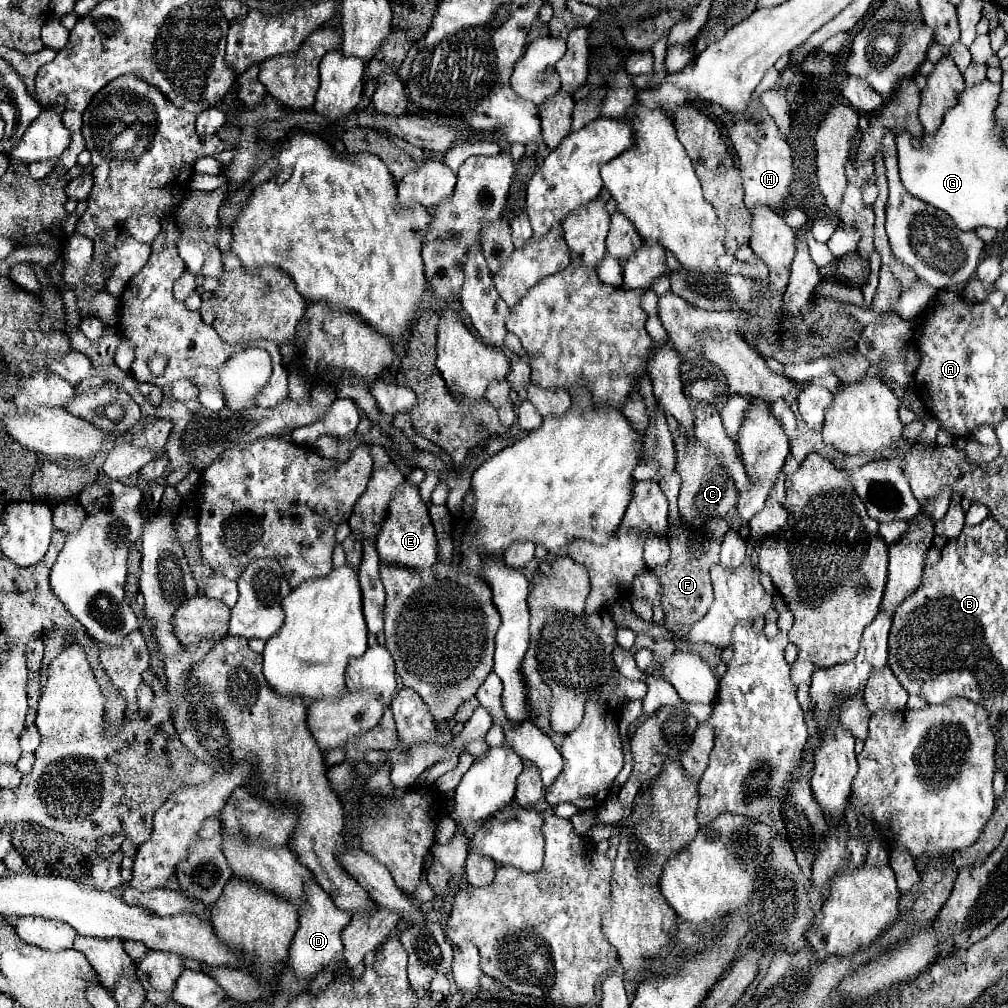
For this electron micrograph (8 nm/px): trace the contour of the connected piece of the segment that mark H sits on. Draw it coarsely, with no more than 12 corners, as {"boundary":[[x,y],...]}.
{"boundary":[[758,99],[728,127],[744,205],[780,209],[790,145]]}

